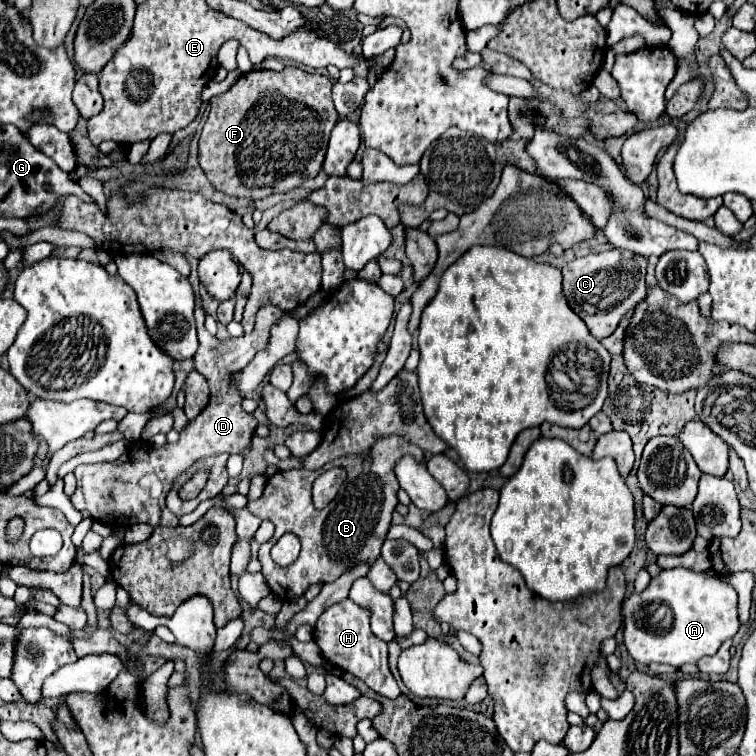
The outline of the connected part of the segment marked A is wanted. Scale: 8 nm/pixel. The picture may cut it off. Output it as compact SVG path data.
M687 568L663 570L641 594L631 594L623 602L625 646L641 662L663 662L681 668L703 656L713 656L717 648L739 630L737 592L719 576L707 578L703 572Z

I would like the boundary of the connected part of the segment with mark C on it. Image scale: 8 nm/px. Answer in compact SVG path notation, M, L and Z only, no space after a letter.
M617 248L613 252L575 258L563 268L563 292L567 302L597 340L609 336L621 318L645 298L645 268L647 260L643 256Z

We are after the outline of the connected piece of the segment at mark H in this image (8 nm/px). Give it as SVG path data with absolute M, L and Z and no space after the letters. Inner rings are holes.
M343 600L331 608L327 608L313 630L315 642L321 650L321 654L325 656L325 660L333 666L339 666L355 676L359 676L361 680L365 680L365 684L387 696L387 698L397 698L399 686L389 670L389 662L387 662L387 642L383 642L381 638L375 638L371 628L369 628L369 608L361 608L359 604L353 604L351 600Z

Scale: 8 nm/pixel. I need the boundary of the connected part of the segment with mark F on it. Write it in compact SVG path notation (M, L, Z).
M285 66L281 72L253 70L243 74L229 92L209 100L209 118L199 140L199 164L209 182L235 198L259 200L271 194L285 194L301 186L303 180L315 178L321 170L329 134L339 116L331 100L331 80L327 74L305 72L297 66Z

